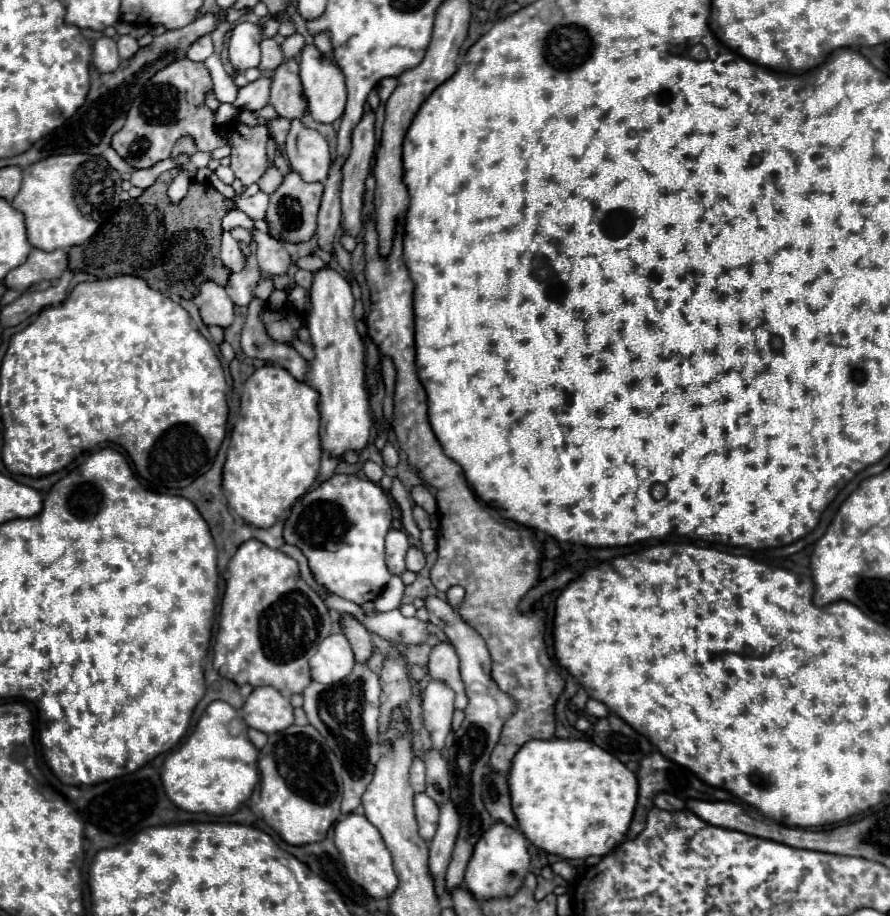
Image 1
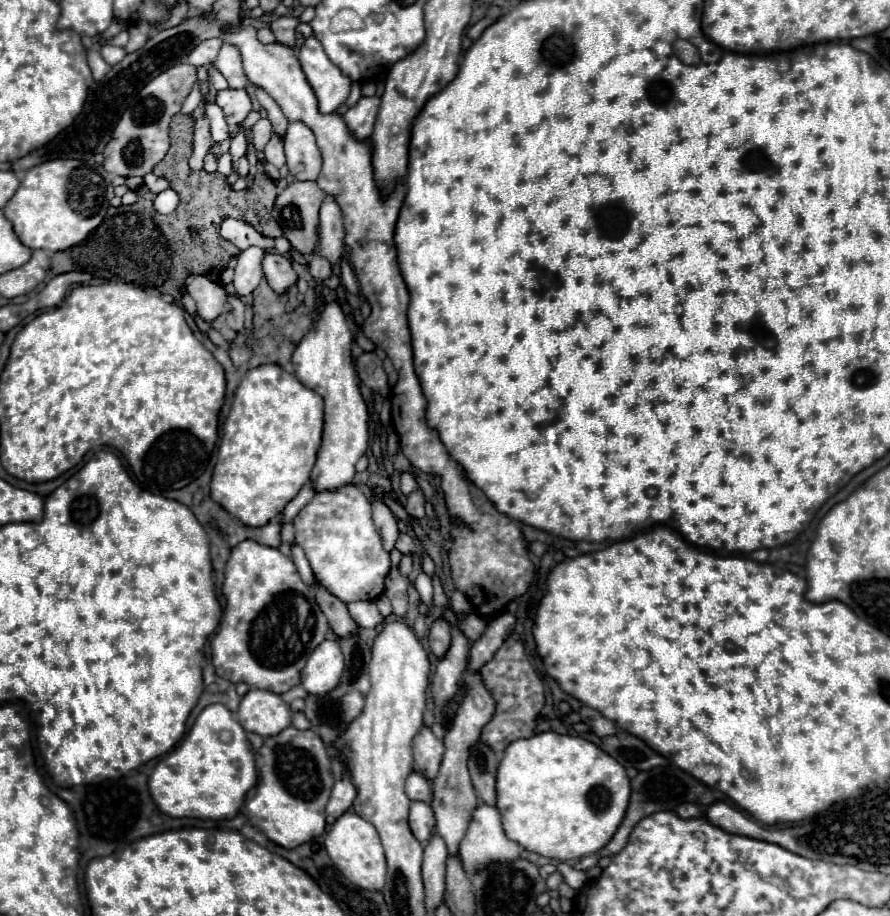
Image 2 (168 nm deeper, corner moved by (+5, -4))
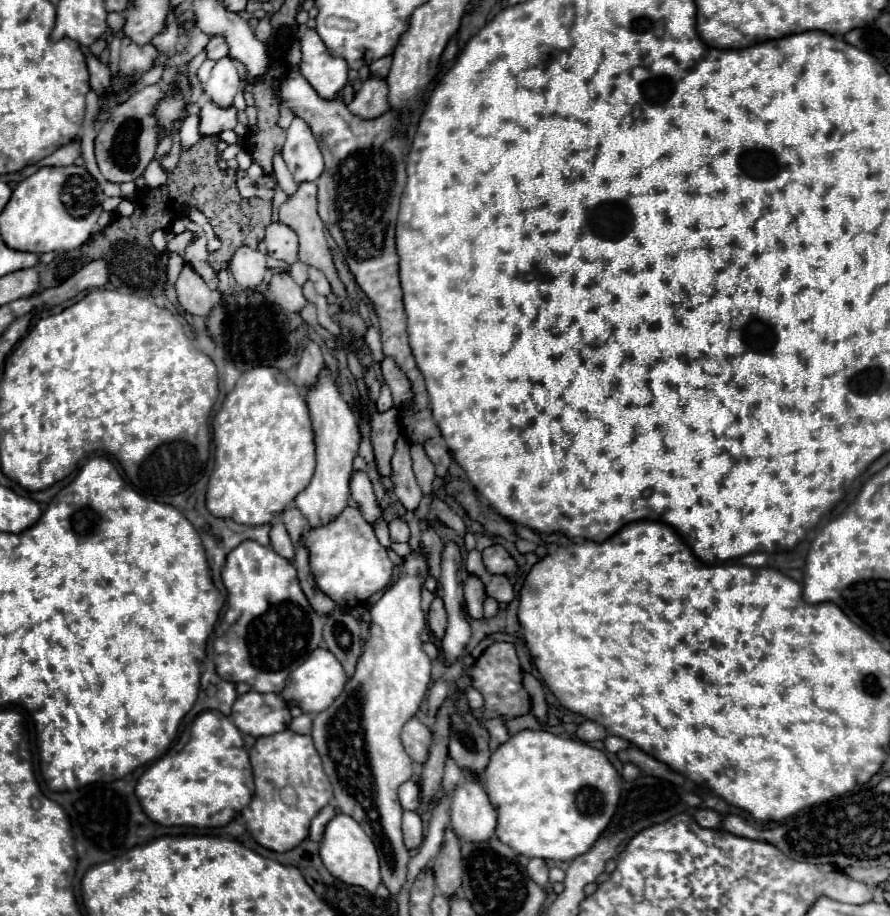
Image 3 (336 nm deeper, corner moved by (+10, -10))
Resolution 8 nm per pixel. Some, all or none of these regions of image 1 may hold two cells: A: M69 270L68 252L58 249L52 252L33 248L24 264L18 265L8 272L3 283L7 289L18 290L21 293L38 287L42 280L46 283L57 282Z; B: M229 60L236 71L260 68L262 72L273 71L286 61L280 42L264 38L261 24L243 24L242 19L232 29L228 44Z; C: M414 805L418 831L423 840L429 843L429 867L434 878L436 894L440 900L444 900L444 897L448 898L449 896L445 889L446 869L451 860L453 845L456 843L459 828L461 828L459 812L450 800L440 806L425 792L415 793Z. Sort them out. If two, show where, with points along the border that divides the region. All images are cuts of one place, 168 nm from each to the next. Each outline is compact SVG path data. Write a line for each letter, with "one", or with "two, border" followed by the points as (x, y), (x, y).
A: one
B: two, border (264, 38), (259, 44), (260, 60), (257, 67)
C: two, border (440, 806), (438, 808), (436, 830), (429, 843)

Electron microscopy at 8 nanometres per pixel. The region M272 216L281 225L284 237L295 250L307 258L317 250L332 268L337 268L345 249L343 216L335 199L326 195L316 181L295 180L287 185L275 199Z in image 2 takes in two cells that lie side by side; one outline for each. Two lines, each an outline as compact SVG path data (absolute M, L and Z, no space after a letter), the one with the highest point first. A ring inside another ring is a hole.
M293 181L278 193L273 206L272 216L281 225L284 237L291 246L303 256L309 258L316 252L319 244L320 208L326 198L326 192L319 188L316 181Z
M326 195L320 208L318 253L332 268L337 268L345 249L343 216L332 196Z

